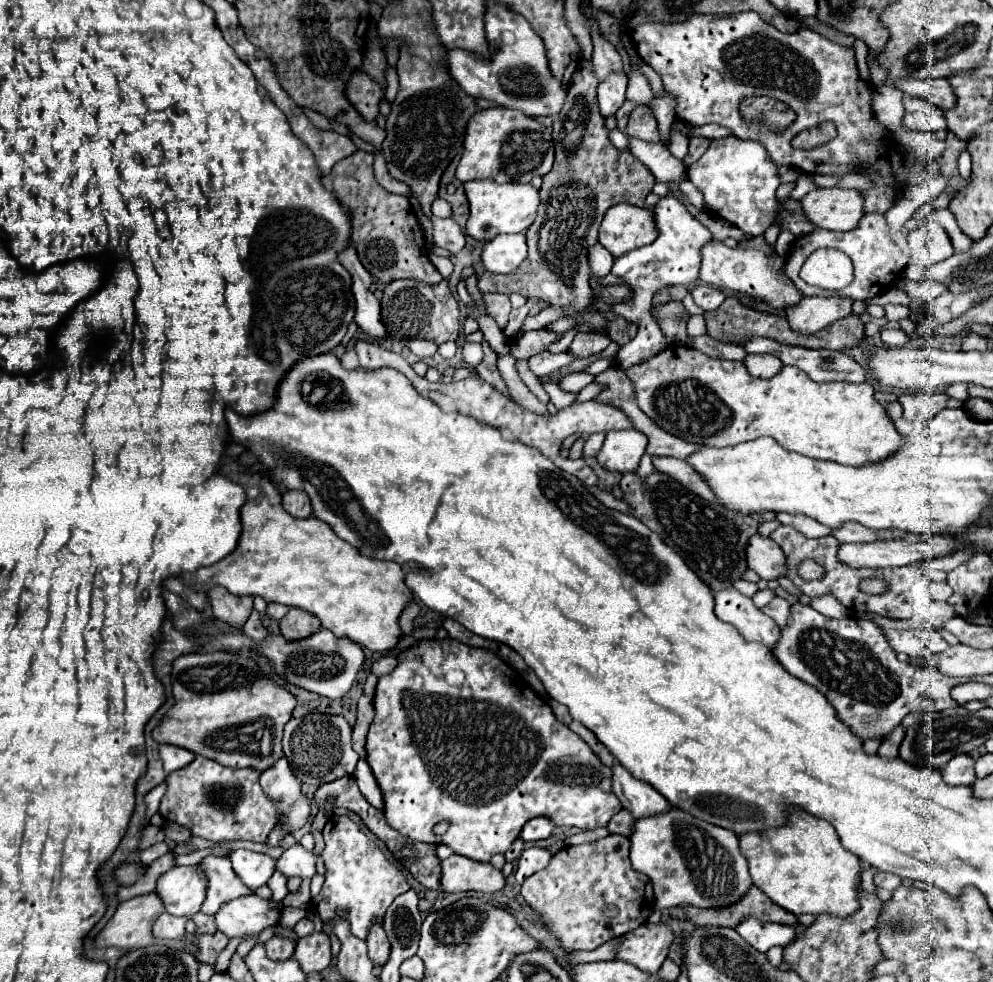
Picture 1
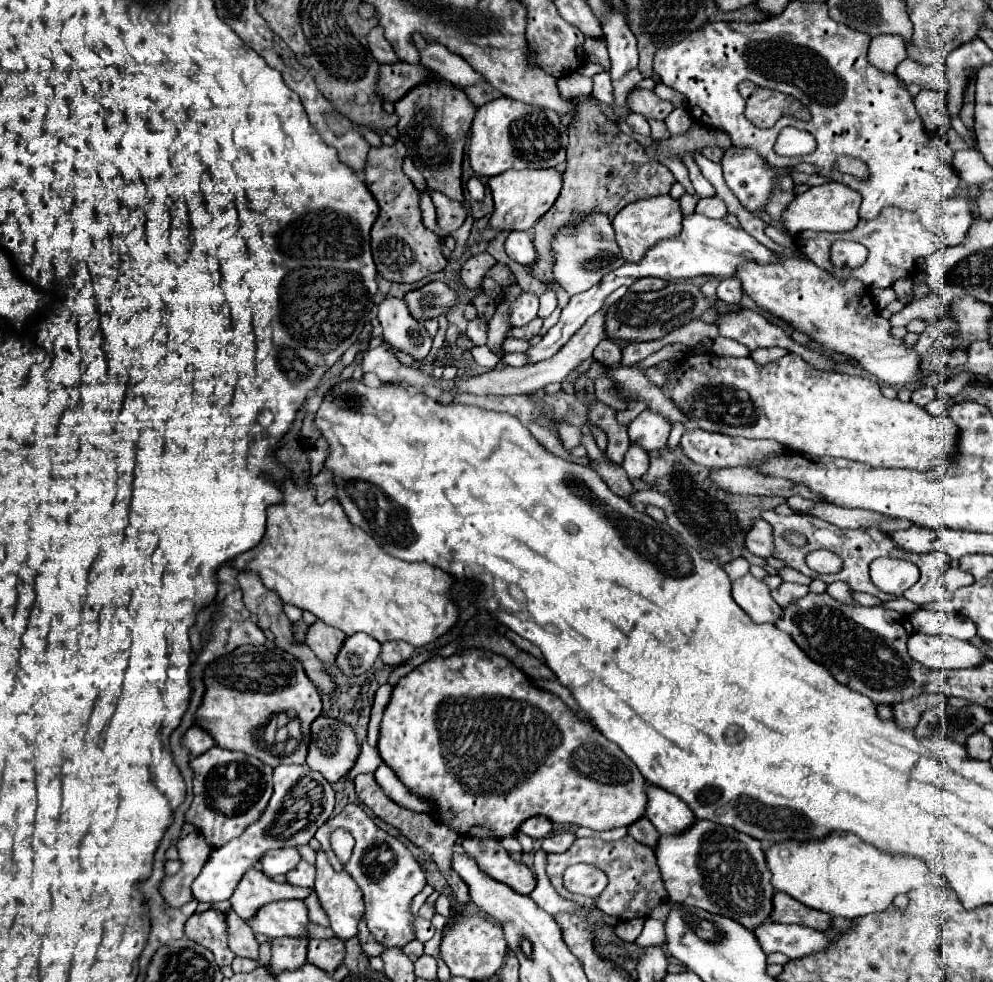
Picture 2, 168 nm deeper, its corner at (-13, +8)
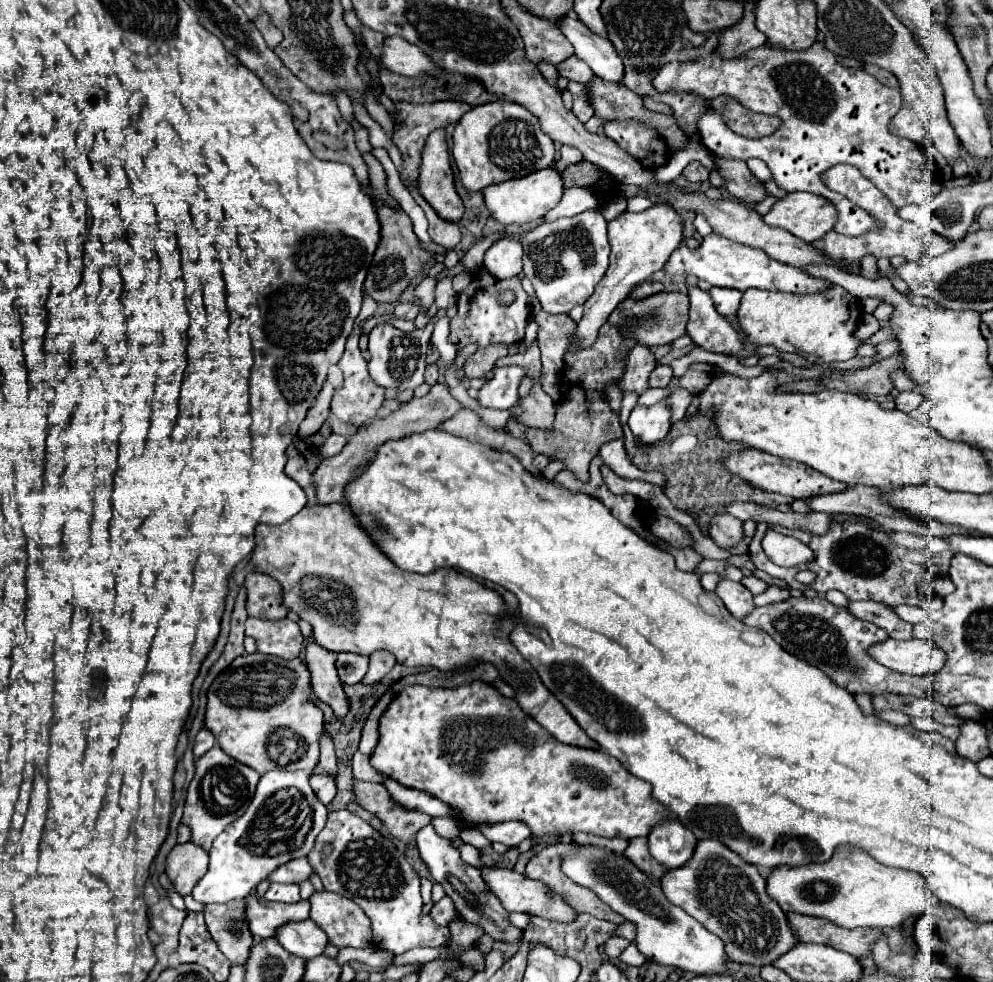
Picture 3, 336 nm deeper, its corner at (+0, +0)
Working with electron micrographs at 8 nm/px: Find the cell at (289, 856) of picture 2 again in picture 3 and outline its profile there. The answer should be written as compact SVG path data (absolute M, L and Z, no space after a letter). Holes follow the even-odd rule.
M296 858L296 860L290 860L282 866L278 866L270 876L268 876L268 882L294 882L294 884L300 884L302 880L306 880L310 874L312 874L312 866L308 864L306 858Z

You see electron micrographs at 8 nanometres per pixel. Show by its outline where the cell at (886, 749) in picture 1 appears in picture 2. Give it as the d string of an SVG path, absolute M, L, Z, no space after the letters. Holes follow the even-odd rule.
M921 694L913 700L905 700L905 702L899 702L899 704L893 704L893 714L895 714L895 722L901 726L901 728L915 728L915 724L919 722L921 714L929 708L935 708L939 706L941 702L945 702L945 696L943 694Z

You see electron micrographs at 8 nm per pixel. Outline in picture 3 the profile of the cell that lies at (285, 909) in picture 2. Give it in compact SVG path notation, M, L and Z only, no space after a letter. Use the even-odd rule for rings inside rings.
M312 920L282 924L276 928L276 934L272 938L280 942L290 954L296 954L304 960L320 956L324 952L324 946L328 944L326 934Z

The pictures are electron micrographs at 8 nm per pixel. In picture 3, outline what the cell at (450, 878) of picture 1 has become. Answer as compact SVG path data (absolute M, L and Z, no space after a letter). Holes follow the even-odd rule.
M462 844L460 848L460 856L466 864L470 866L476 866L486 882L486 886L490 888L492 894L496 894L500 898L500 902L504 904L504 908L508 912L528 912L532 916L544 916L548 920L556 920L556 922L568 922L568 920L574 920L576 918L576 912L572 908L568 908L564 904L564 900L560 900L560 896L552 896L552 892L548 890L548 886L536 882L536 880L528 880L524 874L518 874L514 870L508 870L508 868L486 868L480 860L482 852L470 844Z

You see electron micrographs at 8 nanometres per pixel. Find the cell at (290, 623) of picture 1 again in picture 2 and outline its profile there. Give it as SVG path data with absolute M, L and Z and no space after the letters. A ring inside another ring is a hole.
M317 620L309 632L307 632L307 640L305 644L315 652L315 656L327 664L327 666L333 666L333 660L337 658L337 652L341 650L341 644L345 642L345 632L333 628L333 626L327 626L325 622Z

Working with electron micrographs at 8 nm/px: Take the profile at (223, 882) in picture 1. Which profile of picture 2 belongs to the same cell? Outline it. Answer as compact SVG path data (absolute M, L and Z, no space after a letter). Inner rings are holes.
M249 870L237 890L233 892L229 904L241 918L251 918L257 914L257 908L277 900L305 900L311 894L309 888L297 888L291 884L277 884L259 870Z

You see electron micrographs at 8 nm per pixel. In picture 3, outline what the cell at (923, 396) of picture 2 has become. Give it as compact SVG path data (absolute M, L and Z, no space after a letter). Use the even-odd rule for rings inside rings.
M900 392L896 396L896 408L902 412L912 412L914 408L918 408L922 402L922 394L918 392Z

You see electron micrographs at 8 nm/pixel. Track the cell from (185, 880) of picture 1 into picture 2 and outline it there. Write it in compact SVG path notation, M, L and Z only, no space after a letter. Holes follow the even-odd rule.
M281 764L273 772L275 792L261 816L261 820L249 824L245 832L233 838L223 848L213 848L205 868L193 882L193 896L197 902L219 902L229 900L233 890L237 888L241 876L261 860L261 856L269 850L279 850L287 846L309 844L315 832L331 818L335 808L335 792L331 784L309 766L297 764Z

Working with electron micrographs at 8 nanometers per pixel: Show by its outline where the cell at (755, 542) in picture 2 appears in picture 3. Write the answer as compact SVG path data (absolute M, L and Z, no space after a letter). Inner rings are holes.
M730 514L724 516L716 516L716 520L712 520L712 532L710 532L712 540L722 546L722 548L734 548L744 540L744 528L742 528L742 520L736 520Z

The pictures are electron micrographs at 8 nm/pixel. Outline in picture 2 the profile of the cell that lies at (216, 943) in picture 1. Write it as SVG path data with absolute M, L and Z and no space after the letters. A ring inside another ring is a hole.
M207 910L201 914L193 914L185 924L185 936L215 954L217 964L231 966L235 954L227 946L227 922L221 910Z

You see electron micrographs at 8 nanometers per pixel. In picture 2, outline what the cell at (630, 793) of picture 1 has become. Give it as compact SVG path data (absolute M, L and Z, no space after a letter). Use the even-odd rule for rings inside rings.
M647 784L647 796L649 796L647 818L661 836L671 836L673 832L685 832L685 828L693 824L695 816L681 798L651 784Z

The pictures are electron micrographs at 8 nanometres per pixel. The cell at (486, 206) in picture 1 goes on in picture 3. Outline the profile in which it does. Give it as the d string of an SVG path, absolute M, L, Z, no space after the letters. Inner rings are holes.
M544 168L524 178L512 178L488 186L484 190L484 202L498 224L526 224L540 220L548 210L552 210L560 202L562 194L564 194L564 186L560 174L552 168Z

